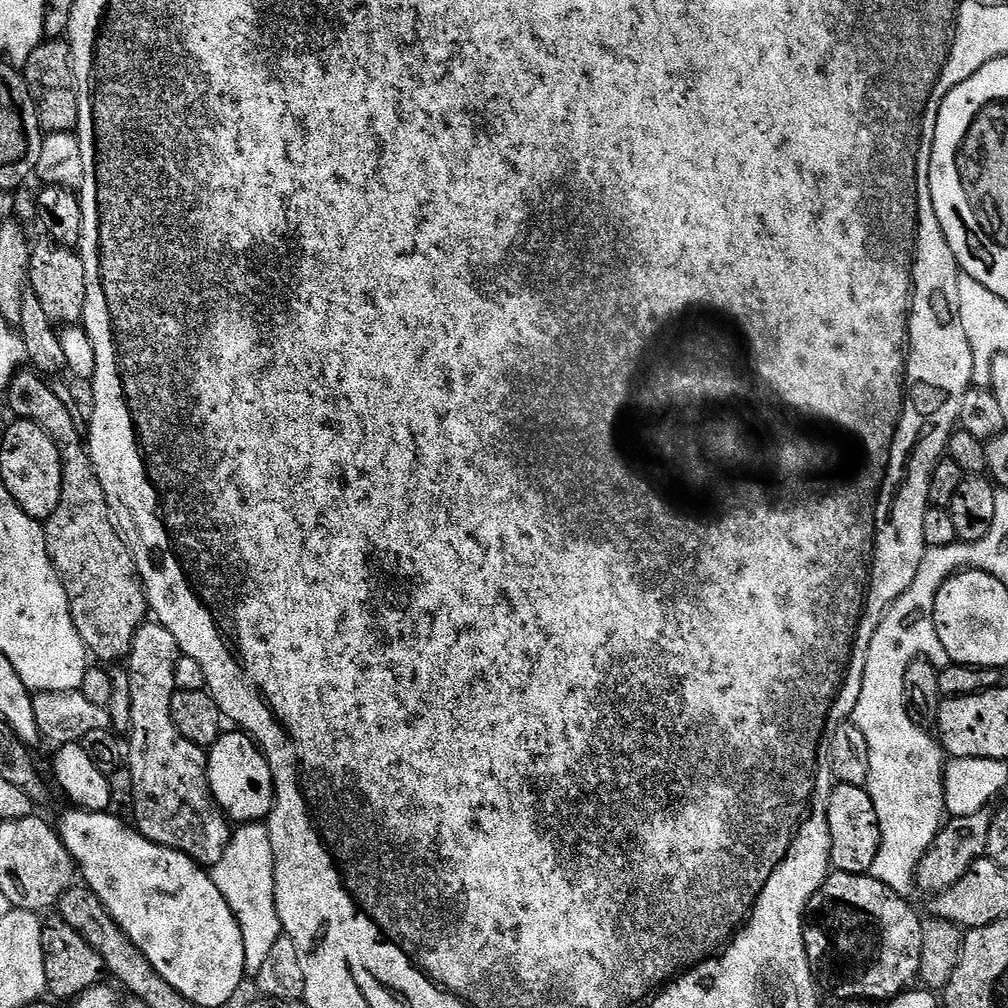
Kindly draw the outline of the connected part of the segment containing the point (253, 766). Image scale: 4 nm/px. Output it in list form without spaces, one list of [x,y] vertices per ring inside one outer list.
[[[239,730],[231,731],[220,735],[206,752],[212,796],[229,821],[237,825],[267,821],[276,800],[276,787],[268,760],[251,736]]]

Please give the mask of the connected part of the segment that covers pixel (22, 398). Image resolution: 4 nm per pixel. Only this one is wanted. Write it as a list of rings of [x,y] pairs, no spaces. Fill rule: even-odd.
[[[22,370],[8,383],[8,408],[13,417],[42,426],[50,442],[58,446],[62,458],[62,498],[58,498],[58,510],[43,521],[46,546],[66,590],[74,626],[82,642],[95,659],[96,656],[100,659],[97,661],[112,666],[131,652],[134,634],[146,623],[150,612],[148,595],[144,593],[132,551],[124,543],[108,510],[106,494],[96,477],[81,425],[80,428],[76,425],[71,410],[48,384],[51,383],[39,372]]]

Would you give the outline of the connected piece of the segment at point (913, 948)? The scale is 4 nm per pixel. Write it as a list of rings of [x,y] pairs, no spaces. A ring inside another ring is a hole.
[[[870,874],[829,875],[808,903],[804,917],[806,954],[817,985],[841,1002],[888,1002],[909,991],[920,975],[922,916],[908,903]]]

